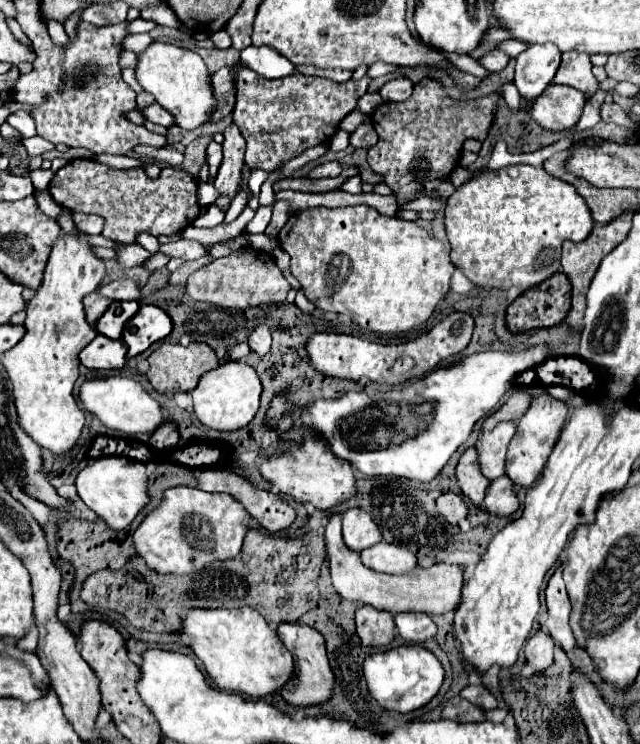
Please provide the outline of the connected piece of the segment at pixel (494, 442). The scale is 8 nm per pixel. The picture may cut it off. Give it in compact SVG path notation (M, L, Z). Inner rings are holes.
M507 421L507 423L499 423L493 431L485 433L479 443L479 465L483 475L487 475L487 479L497 479L505 475L505 453L509 447L509 441L515 435L517 425Z

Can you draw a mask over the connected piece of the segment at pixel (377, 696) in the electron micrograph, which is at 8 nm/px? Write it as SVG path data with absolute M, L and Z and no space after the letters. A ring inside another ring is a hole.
M403 645L385 653L373 653L363 663L369 695L385 709L397 713L411 713L427 705L443 683L443 667L439 659L421 645Z

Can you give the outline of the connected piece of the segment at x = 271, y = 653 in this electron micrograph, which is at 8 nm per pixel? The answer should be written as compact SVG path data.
M251 607L241 609L187 609L181 615L181 631L193 637L191 649L203 661L207 675L215 681L221 691L245 693L249 697L263 697L267 693L279 691L287 679L293 675L293 657L283 647L275 629Z

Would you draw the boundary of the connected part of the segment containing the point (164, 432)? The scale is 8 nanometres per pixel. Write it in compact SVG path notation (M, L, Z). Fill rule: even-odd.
M165 421L163 427L157 427L151 433L149 445L153 445L157 451L171 451L179 443L179 431L175 421Z

